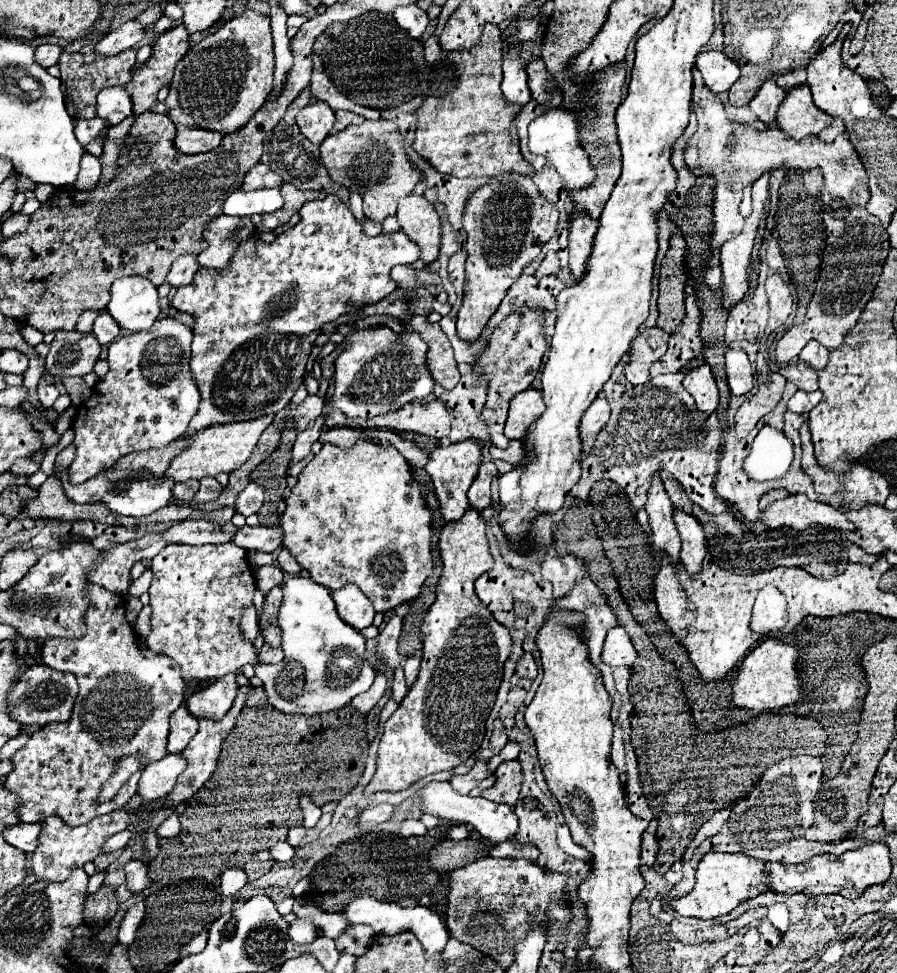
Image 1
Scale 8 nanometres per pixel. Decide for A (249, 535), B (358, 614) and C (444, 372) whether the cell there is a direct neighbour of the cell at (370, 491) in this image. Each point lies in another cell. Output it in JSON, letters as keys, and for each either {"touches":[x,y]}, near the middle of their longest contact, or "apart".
{"A":{"touches":[283,534]},"B":{"touches":[360,591]},"C":"apart"}

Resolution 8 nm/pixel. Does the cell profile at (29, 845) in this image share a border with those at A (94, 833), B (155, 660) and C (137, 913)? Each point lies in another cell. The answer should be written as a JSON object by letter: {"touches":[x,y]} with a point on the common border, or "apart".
{"A":{"touches":[39,839]},"B":{"touches":[30,823]},"C":"apart"}

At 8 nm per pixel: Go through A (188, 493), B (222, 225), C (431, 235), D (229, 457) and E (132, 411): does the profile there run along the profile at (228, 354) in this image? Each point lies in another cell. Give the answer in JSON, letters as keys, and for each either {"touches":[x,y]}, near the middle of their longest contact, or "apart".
{"A":{"touches":[171,491]},"B":{"touches":[223,267]},"C":{"touches":[412,241]},"D":{"touches":[206,428]},"E":{"touches":[153,447]}}

